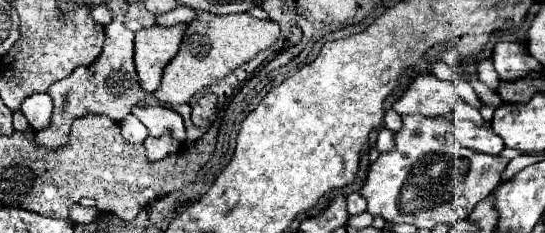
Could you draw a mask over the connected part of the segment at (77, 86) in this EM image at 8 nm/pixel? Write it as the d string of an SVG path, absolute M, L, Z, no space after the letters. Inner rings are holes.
M112 21L104 27L106 41L102 53L88 67L78 67L70 77L54 83L48 89L48 95L54 99L52 121L46 129L36 131L36 143L48 149L56 149L66 143L68 131L74 119L90 113L108 115L112 121L122 121L136 103L140 103L146 93L138 87L138 77L134 71L134 33L124 27L120 21Z

